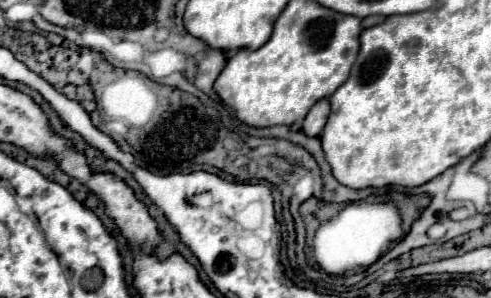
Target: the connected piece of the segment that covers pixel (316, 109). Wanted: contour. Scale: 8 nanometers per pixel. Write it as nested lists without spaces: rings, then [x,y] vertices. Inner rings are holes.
[[[323,98],[319,100],[311,110],[309,114],[305,116],[305,122],[303,122],[303,132],[307,136],[319,136],[325,122],[327,122],[327,114],[331,110],[331,104],[329,104],[329,98]]]

